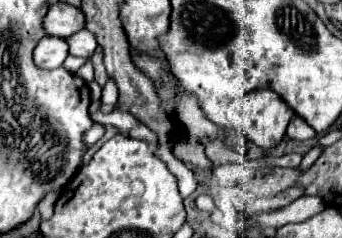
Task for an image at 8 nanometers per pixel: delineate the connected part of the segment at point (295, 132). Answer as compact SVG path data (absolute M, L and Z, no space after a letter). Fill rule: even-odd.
M295 114L287 126L287 136L291 140L309 140L315 136L315 130L301 116Z

